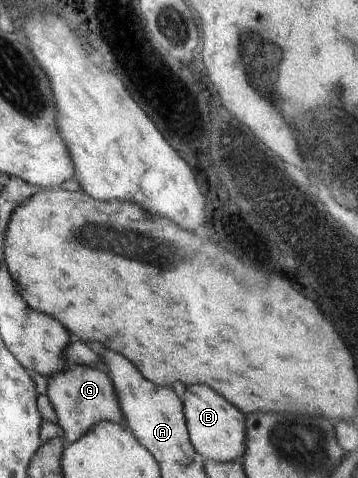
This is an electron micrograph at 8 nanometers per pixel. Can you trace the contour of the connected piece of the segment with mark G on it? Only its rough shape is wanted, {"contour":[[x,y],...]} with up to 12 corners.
{"contour":[[68,365],[46,395],[66,443],[126,427],[103,368]]}

